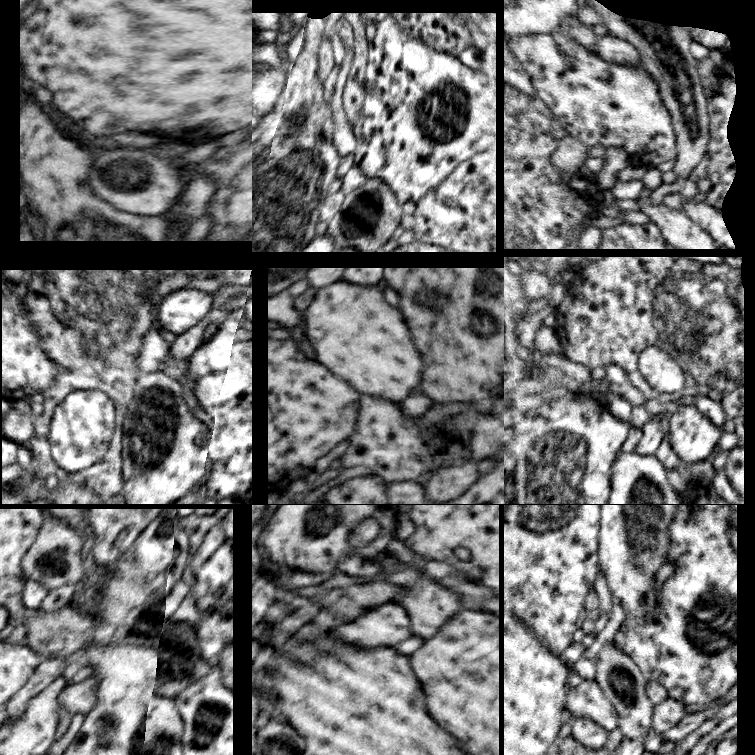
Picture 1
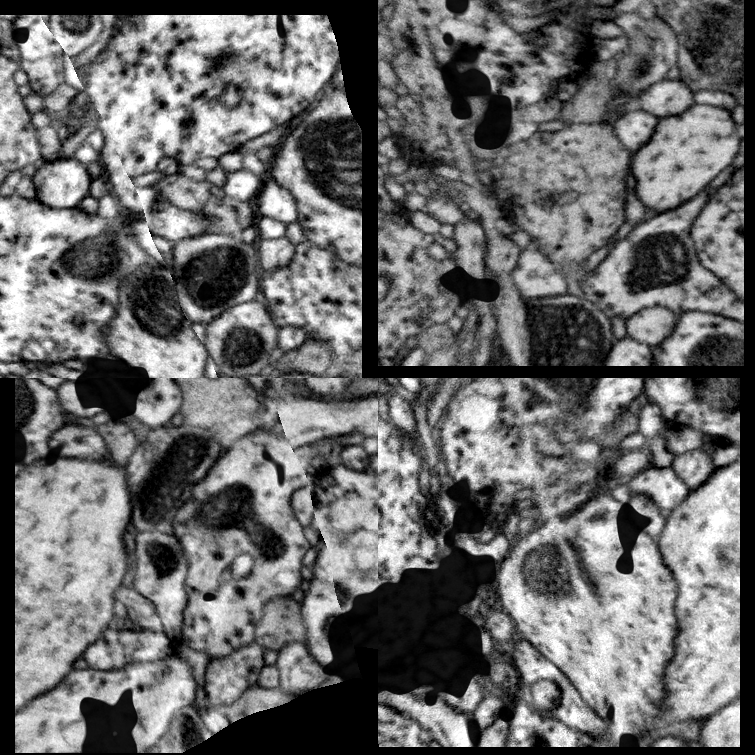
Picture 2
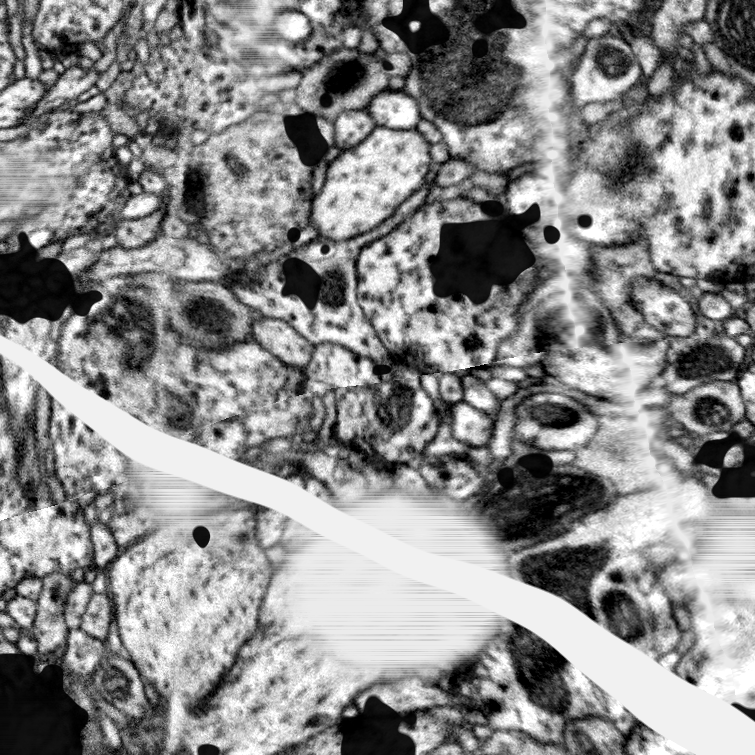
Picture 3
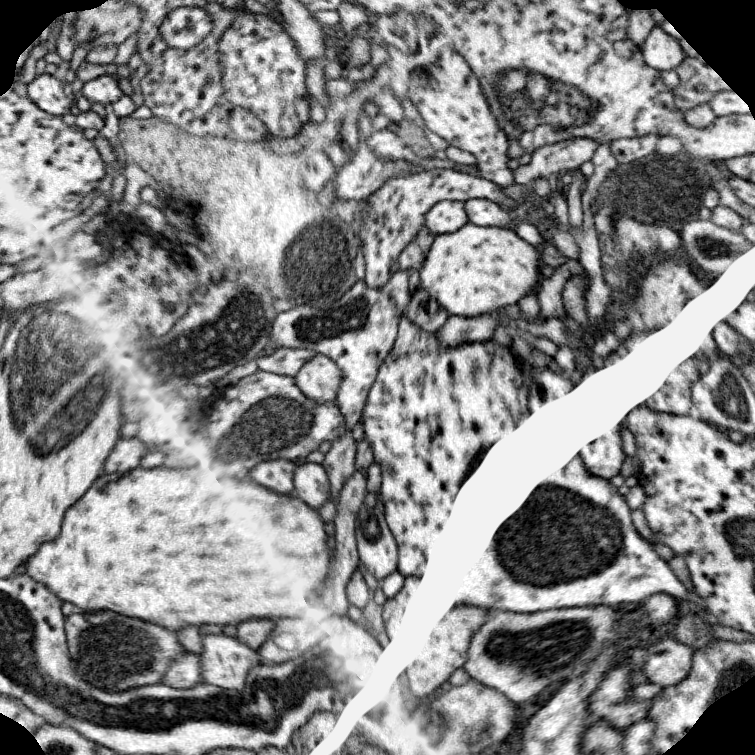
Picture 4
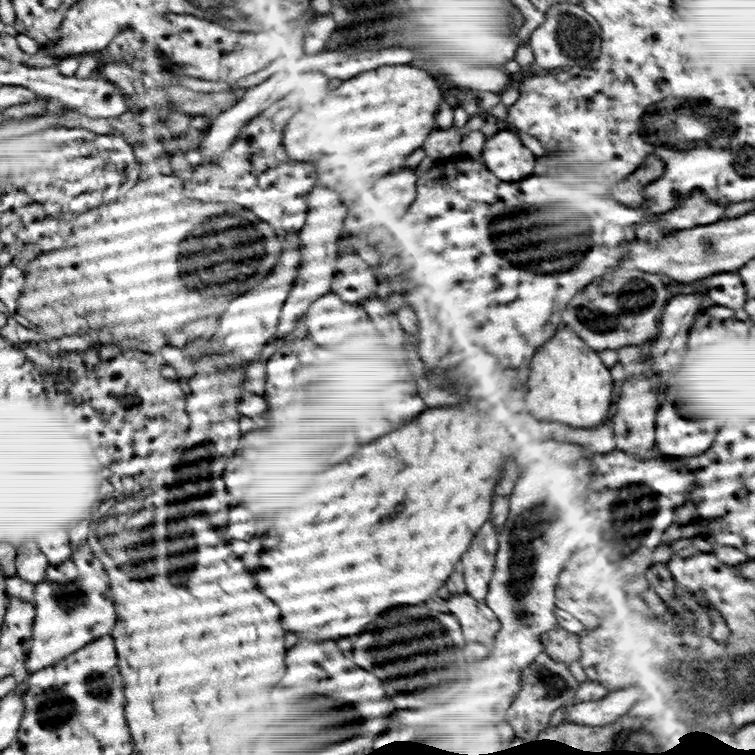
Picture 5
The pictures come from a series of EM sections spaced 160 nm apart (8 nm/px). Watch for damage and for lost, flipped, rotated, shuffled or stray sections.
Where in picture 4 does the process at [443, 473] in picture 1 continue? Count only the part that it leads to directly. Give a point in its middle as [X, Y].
[319, 378]

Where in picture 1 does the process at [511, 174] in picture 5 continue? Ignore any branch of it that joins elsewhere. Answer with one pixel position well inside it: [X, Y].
[178, 312]

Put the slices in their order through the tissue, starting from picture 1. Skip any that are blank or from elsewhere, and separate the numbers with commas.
1, 3, 2, 4, 5

